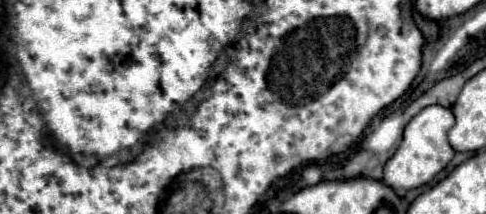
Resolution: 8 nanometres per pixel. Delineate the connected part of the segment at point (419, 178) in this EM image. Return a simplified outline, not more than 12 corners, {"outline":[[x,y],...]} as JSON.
{"outline":[[429,105],[385,163],[393,189],[429,183],[455,155],[451,109]]}

